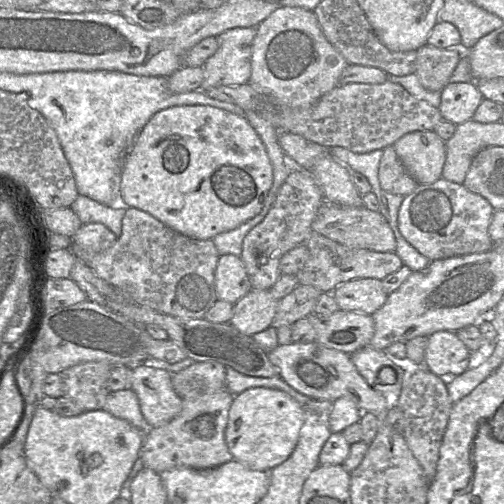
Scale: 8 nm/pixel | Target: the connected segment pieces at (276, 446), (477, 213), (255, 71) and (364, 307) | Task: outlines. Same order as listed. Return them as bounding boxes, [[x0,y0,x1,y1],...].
[[225,387,303,472],[398,178,494,261],[249,6,347,109],[332,278,389,315]]

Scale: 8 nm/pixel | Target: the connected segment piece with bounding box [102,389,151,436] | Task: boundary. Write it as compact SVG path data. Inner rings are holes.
M132 389L111 391L105 400L102 410L117 418L126 420L145 436L151 429L142 415L137 394Z

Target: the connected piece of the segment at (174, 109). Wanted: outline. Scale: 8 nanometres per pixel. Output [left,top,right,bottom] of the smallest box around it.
[123,106,273,240]

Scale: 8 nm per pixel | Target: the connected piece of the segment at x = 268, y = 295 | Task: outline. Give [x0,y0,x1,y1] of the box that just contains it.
[230,289,278,336]

